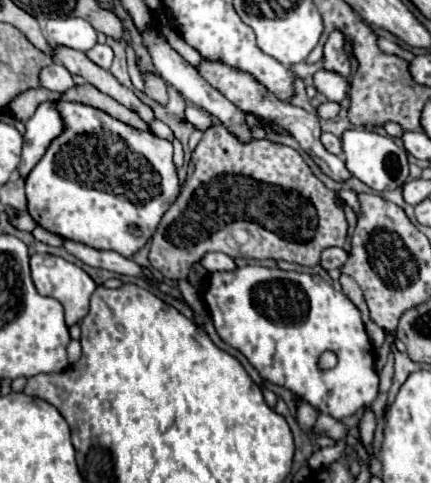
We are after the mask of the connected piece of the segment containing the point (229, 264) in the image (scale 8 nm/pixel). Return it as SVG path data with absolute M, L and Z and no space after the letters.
M210 252L210 254L206 254L200 264L208 272L234 272L236 270L236 262L230 256L222 254L222 252Z

